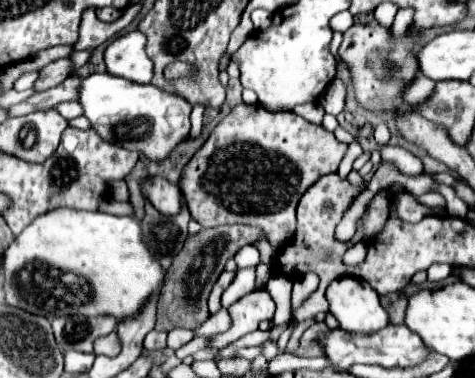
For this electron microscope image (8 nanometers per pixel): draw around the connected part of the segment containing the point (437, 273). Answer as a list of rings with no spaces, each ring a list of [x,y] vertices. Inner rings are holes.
[[[436,263],[436,265],[432,265],[430,271],[428,271],[428,281],[432,281],[432,283],[444,281],[444,279],[450,275],[450,271],[452,271],[452,267],[448,267],[448,265],[444,265],[444,263]]]

